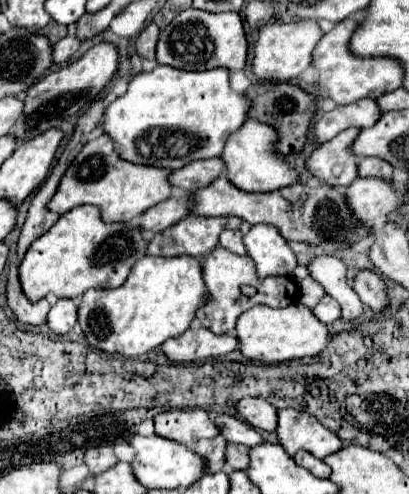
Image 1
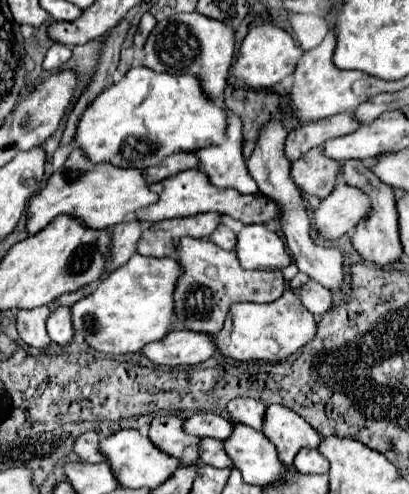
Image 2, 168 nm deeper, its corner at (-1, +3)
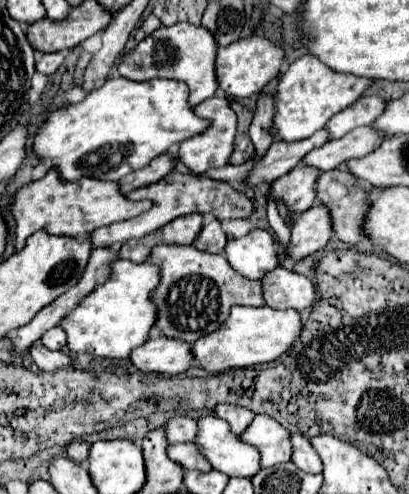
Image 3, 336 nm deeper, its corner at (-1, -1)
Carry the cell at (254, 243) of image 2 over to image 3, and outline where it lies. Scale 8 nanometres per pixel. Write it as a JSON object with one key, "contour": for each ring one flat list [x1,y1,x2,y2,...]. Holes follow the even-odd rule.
{"contour":[[252,230,242,238,228,240,224,254,230,266,250,280,260,280,278,266,274,238,266,230]]}

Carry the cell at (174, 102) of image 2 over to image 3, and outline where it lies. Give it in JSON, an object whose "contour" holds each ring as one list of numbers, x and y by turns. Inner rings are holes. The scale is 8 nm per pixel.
{"contour":[[110,78,104,82,104,86,88,92,82,102,54,110,38,128,32,142,32,150,40,160,50,160,52,168,58,172,58,176,64,182,76,182,84,176,118,182,126,174,150,164,152,158,166,154,168,150,176,150,182,140,192,138,204,132,206,128,208,128,208,120,198,118,188,104,188,88,184,82,164,80,164,78,156,78,148,82]]}

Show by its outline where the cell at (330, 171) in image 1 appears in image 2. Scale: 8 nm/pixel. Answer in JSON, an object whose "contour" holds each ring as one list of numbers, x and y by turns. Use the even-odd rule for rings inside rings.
{"contour":[[316,146,292,162,292,178,302,192,326,198,340,178,340,162,324,156,324,146]]}

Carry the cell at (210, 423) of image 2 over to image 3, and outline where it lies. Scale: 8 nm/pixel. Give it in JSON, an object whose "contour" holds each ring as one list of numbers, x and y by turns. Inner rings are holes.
{"contour":[[174,416,164,424,166,438,170,444,174,442,192,442,196,436,196,420,190,416]]}

